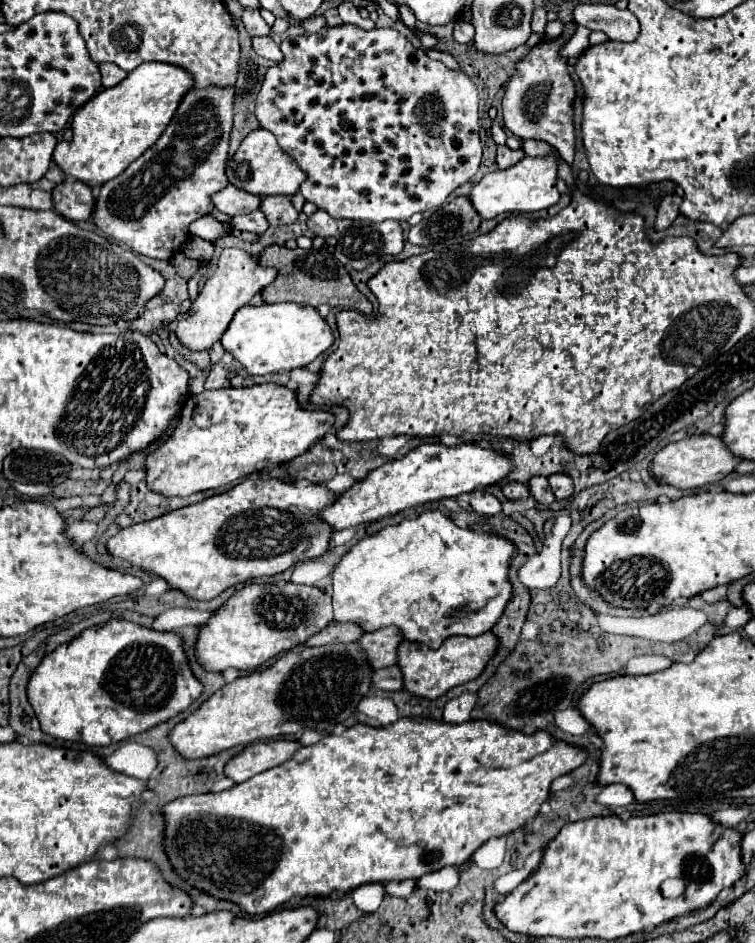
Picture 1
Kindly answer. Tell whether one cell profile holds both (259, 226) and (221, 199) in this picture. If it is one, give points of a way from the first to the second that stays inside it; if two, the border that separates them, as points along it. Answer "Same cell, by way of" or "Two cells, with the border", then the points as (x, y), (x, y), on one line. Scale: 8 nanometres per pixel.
Two cells, with the border (232, 217), (251, 214), (252, 212), (256, 212), (256, 210), (260, 209)

